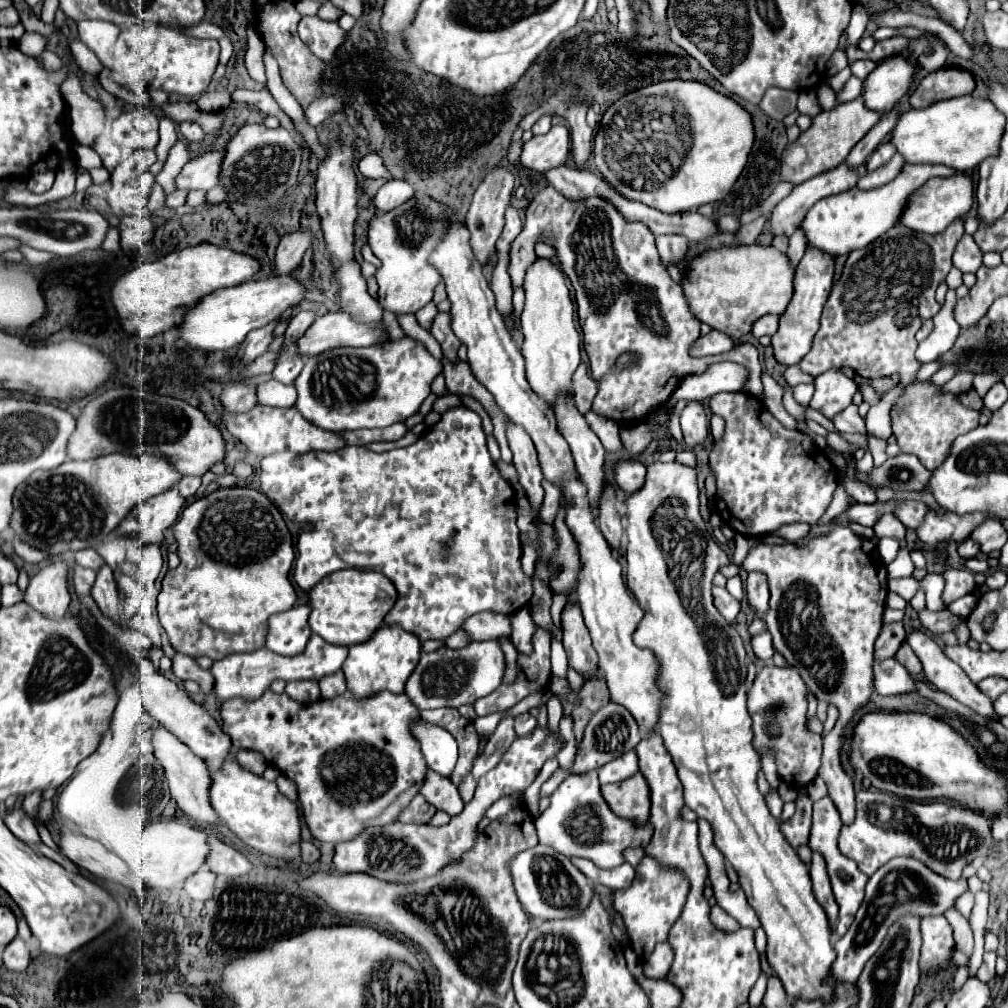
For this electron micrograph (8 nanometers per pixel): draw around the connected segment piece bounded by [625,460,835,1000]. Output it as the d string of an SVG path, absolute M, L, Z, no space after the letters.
M653 462L647 466L647 474L645 474L645 482L643 486L633 492L633 494L627 494L625 498L625 504L627 504L627 548L626 548L626 560L627 560L627 586L629 590L635 594L639 606L643 608L645 616L641 620L641 624L637 626L637 632L633 634L633 640L637 642L637 646L643 646L643 648L651 648L655 652L655 656L659 658L661 662L661 676L659 676L659 688L665 692L665 700L663 700L663 708L661 708L661 718L659 718L659 734L665 742L665 748L667 752L673 756L673 762L677 766L677 772L679 772L679 778L681 778L681 784L685 788L685 804L695 810L695 814L699 818L705 818L711 826L713 826L713 832L715 832L715 846L721 850L721 854L731 862L731 866L737 870L739 874L739 884L743 888L743 892L747 894L747 900L751 904L751 908L757 912L759 920L761 920L761 928L765 930L767 934L767 960L775 972L775 976L781 980L785 992L789 998L795 998L799 996L801 1000L813 1000L813 998L823 998L823 1000L829 1000L833 996L833 988L835 988L835 982L833 984L825 984L825 978L829 976L829 968L835 960L835 950L831 946L831 926L829 926L829 920L827 920L827 914L825 910L819 906L819 902L815 900L813 896L813 890L811 890L811 878L809 878L809 870L807 866L801 862L801 858L797 856L795 848L785 840L785 836L781 834L779 830L779 822L777 818L771 816L767 804L765 804L765 798L763 794L757 790L757 772L761 768L761 762L759 762L759 754L755 752L753 748L753 732L751 732L751 716L747 712L747 686L745 686L745 676L747 676L747 666L745 666L745 646L743 646L743 640L741 636L735 632L735 628L731 624L727 624L721 614L715 610L713 606L713 598L711 598L711 580L717 572L719 566L727 564L729 558L727 554L719 548L719 544L713 540L713 536L709 534L709 528L707 528L707 522L701 518L699 514L699 488L697 488L697 478L695 478L695 470L693 468L687 468L683 464L677 464L677 462L669 462L669 464L663 464L663 462Z

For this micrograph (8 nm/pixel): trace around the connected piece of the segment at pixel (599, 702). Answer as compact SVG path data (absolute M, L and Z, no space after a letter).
M595 678L595 680L587 680L579 690L573 690L573 688L569 688L569 692L567 692L567 696L565 698L561 698L561 696L557 696L559 700L561 700L561 706L563 706L563 716L569 716L571 720L573 720L573 734L575 734L575 740L577 740L577 746L581 744L581 738L583 738L583 730L585 730L585 724L589 724L589 718L601 708L601 706L605 706L605 702L609 702L611 698L609 698L609 688L605 686L605 680L603 678Z

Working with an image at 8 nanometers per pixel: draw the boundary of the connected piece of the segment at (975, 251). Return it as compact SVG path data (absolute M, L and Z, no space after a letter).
M965 234L965 236L959 240L957 248L955 248L953 266L959 268L963 274L967 274L967 272L975 274L975 272L983 266L981 256L983 256L981 248L975 244L975 240L973 240L969 234Z

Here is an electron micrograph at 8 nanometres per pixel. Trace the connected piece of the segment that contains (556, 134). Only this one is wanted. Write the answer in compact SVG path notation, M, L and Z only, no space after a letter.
M553 126L545 136L533 136L519 154L523 168L545 172L555 166L563 166L569 158L569 132L565 126Z

